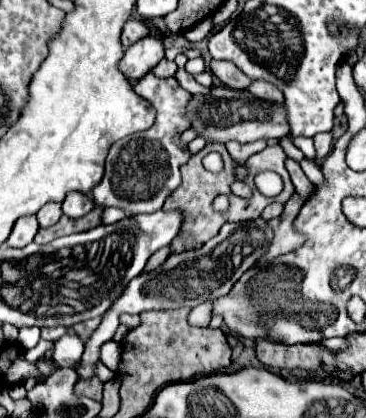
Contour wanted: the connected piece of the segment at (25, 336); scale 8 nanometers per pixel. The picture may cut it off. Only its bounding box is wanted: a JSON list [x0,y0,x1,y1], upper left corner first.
[19,327,39,347]

